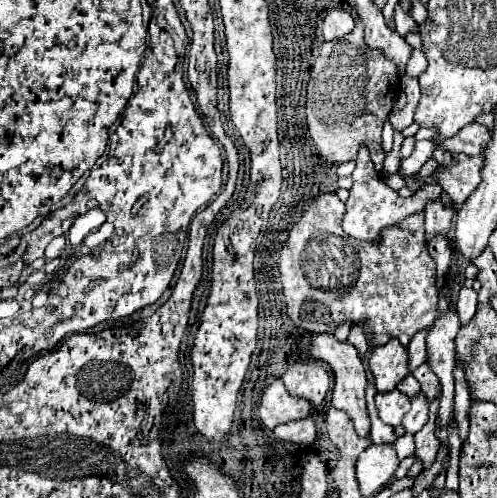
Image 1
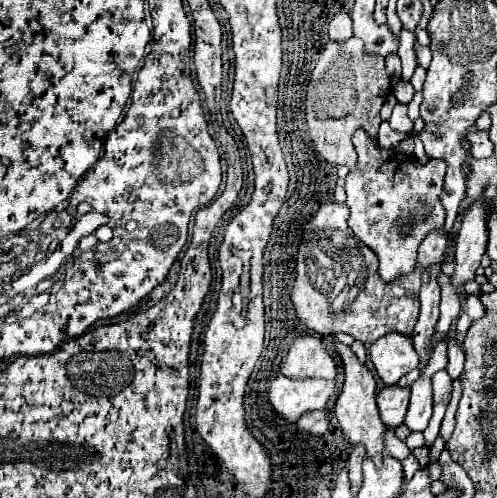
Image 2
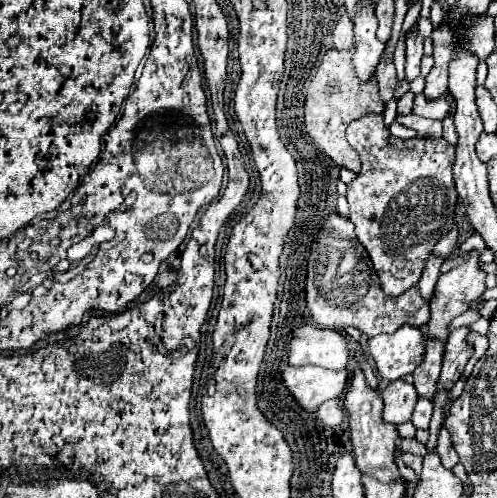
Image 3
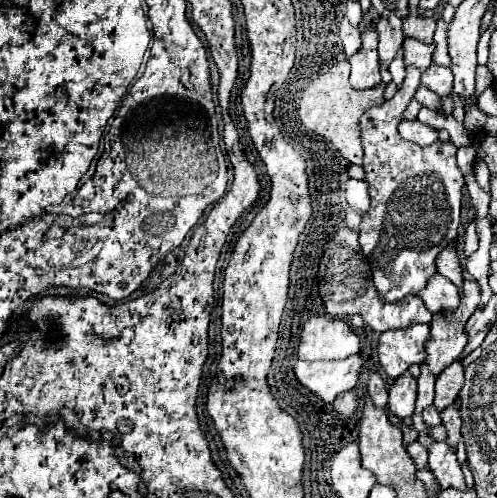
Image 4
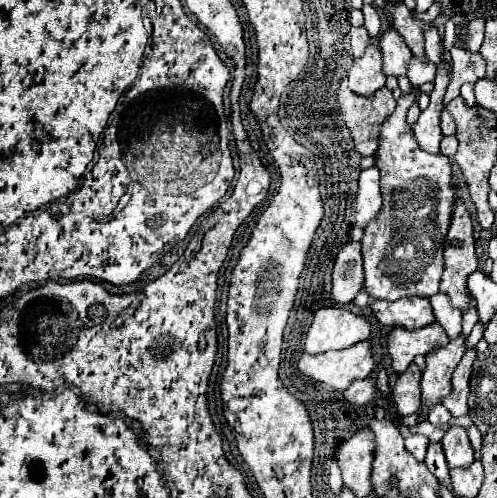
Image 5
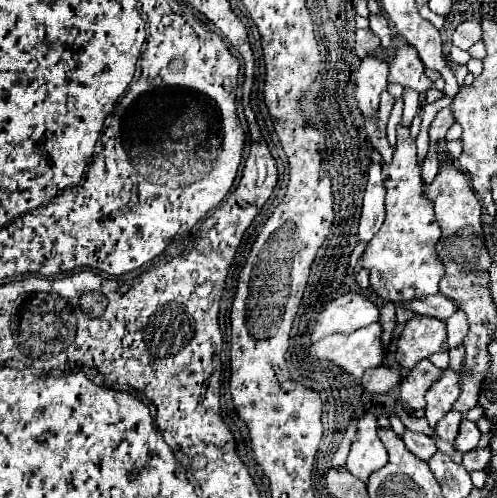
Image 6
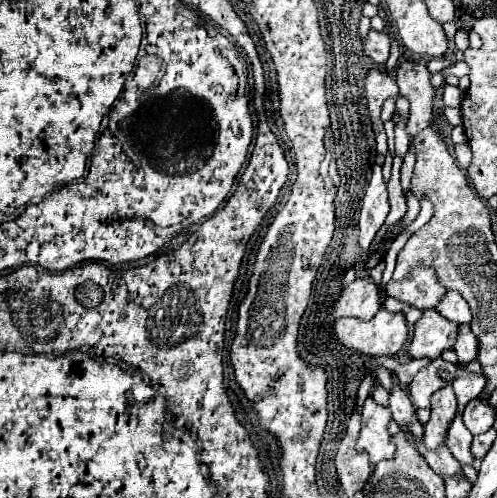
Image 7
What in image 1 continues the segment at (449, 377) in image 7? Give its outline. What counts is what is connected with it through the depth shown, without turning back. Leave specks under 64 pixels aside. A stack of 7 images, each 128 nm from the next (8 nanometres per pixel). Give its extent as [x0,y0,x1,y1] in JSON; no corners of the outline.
[376,390,410,426]

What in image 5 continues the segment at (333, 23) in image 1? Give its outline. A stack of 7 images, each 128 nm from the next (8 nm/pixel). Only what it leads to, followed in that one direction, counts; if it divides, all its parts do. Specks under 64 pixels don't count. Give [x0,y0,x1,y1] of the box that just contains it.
[349,26,370,58]

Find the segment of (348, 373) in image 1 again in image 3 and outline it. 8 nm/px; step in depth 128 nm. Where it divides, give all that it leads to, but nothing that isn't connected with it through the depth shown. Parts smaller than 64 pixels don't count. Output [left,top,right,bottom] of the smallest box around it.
[344,368,400,482]

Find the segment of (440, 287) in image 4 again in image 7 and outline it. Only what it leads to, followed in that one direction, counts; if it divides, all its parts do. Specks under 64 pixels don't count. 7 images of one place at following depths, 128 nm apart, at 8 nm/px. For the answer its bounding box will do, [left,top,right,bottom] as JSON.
[454,324,476,362]

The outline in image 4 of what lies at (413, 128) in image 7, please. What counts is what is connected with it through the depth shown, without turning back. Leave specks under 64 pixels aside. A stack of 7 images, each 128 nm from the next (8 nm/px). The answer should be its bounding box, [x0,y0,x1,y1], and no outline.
[376,18,404,68]

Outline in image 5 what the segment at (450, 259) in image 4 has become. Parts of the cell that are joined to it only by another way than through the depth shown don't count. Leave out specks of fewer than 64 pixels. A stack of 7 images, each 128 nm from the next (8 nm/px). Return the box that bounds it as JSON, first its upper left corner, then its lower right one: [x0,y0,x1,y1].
[462,300,478,336]

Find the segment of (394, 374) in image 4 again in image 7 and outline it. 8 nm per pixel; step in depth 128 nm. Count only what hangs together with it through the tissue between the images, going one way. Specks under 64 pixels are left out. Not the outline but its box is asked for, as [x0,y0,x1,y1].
[408,308,460,358]

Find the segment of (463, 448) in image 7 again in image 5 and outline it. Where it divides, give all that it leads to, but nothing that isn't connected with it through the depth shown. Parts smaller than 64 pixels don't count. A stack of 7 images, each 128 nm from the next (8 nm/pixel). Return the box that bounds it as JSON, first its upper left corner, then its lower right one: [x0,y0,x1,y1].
[428,406,452,428]

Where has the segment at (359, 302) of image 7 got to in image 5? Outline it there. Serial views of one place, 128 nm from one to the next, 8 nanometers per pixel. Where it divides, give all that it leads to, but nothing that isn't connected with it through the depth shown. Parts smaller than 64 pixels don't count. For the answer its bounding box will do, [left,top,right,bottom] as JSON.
[304,304,370,354]

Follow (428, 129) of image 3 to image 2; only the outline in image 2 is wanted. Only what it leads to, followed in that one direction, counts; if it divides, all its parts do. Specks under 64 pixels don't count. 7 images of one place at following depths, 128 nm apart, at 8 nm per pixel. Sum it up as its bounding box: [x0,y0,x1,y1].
[390,102,414,132]

